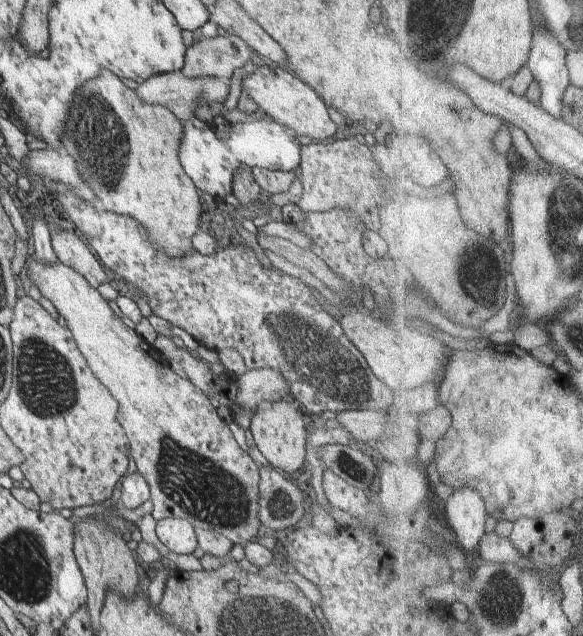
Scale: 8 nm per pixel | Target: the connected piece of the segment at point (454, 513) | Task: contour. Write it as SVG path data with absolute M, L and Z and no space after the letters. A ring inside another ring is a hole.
M476 488L457 489L448 499L448 517L462 548L480 549L487 535L489 508L484 495Z

